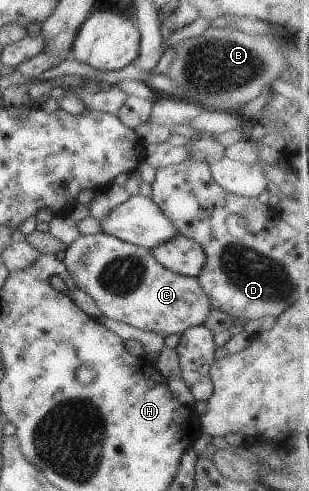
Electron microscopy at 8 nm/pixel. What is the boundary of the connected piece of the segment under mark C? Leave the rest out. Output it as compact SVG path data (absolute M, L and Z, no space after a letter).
M110 234L82 235L68 245L64 264L72 276L77 288L90 294L103 316L132 325L146 332L156 332L167 337L180 334L192 326L204 325L211 305L199 278L182 276L161 266L151 254L151 250L142 246L123 242Z

